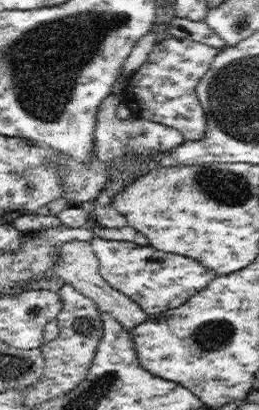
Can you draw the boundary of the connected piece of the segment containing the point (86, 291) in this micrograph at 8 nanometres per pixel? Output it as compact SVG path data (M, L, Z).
M75 240L61 245L58 259L60 260L53 264L51 272L56 274L62 283L68 283L83 295L89 296L97 304L100 311L112 315L126 330L131 331L136 325L147 321L148 314L141 309L138 303L105 281L105 278L100 274L100 263L90 242Z

